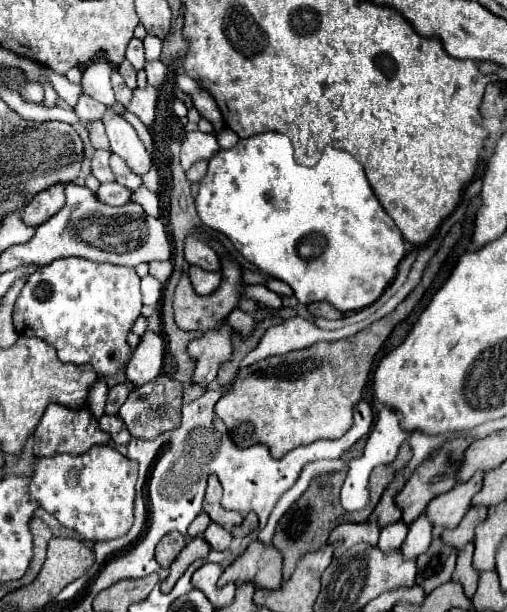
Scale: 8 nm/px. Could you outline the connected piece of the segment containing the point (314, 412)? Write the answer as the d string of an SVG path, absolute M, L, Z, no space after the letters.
M455 236L447 238L441 250L429 260L419 286L391 314L373 322L363 332L357 332L347 340L317 342L307 350L273 356L239 370L233 390L227 392L215 406L215 412L227 424L233 442L239 446L261 442L271 450L273 458L283 458L297 446L311 444L319 438L333 440L345 434L353 426L353 408L361 400L375 354L385 344L393 328L405 320L423 298L453 244Z

